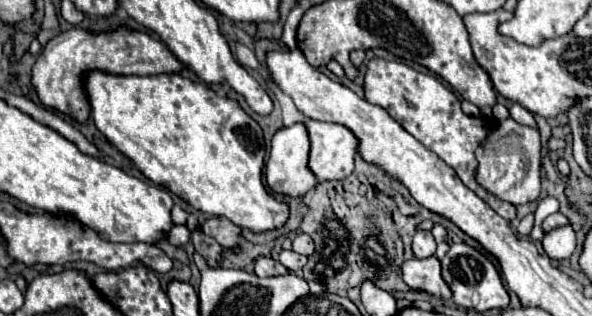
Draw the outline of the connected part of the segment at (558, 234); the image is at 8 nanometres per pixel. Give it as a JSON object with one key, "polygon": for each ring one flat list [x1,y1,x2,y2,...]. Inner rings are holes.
{"polygon":[[568,224,560,226,560,228,554,228,554,230,544,234,542,246,544,246,544,252,548,254,548,258,552,258,552,260,568,258,576,248,574,230]]}

